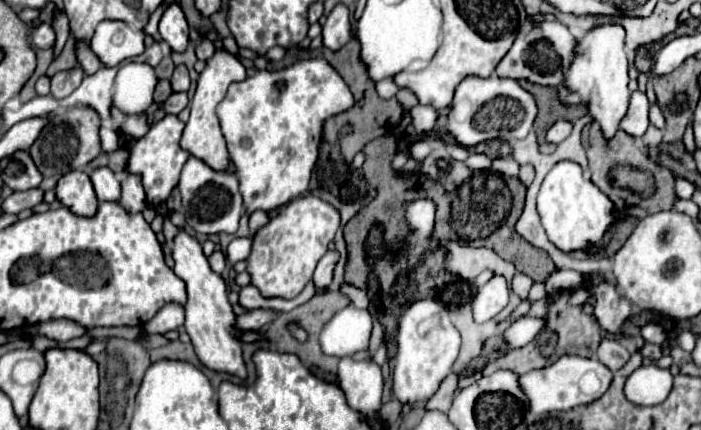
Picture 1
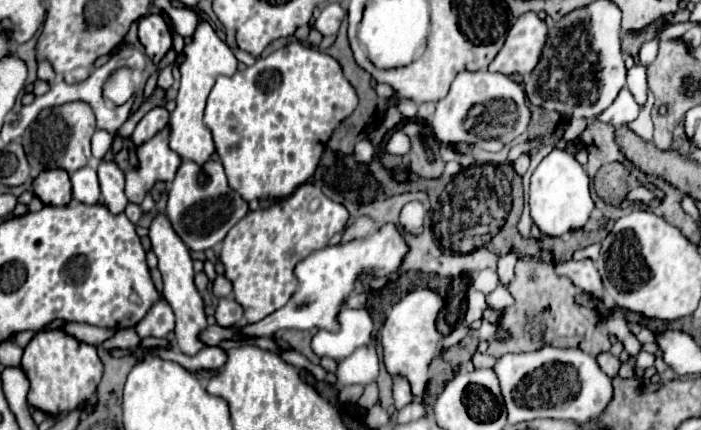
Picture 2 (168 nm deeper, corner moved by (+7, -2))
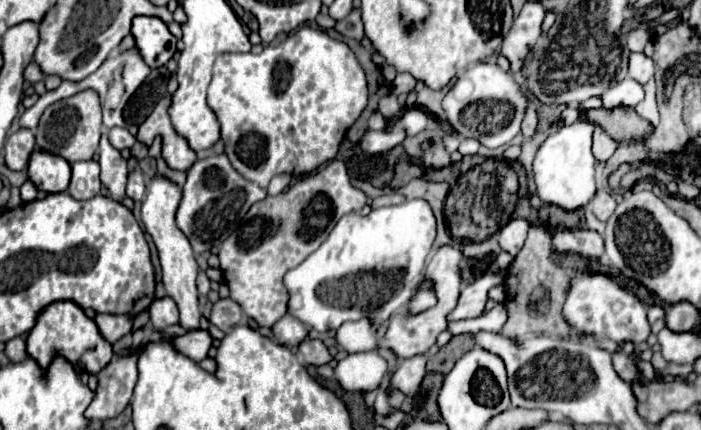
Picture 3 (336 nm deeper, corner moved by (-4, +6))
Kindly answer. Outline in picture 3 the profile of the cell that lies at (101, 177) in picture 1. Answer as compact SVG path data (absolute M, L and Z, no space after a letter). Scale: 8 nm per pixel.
M95 160L71 164L71 182L67 192L75 200L89 200L91 196L97 196L99 190L99 164L95 164Z

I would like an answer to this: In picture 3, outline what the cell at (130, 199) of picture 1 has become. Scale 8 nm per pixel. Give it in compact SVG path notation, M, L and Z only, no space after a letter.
M107 128L101 130L101 142L99 142L99 166L101 166L101 184L109 190L109 196L113 200L125 198L125 186L127 186L127 160L121 158L119 150L115 150L107 140Z

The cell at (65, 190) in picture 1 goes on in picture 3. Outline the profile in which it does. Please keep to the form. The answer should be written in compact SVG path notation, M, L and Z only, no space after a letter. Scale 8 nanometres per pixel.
M33 150L29 156L27 164L27 174L29 180L45 192L65 192L67 184L71 180L71 168L67 160L61 156L43 152L43 150Z

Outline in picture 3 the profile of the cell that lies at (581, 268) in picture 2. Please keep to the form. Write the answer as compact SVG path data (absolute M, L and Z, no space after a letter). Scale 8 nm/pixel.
M563 228L551 234L557 252L575 252L585 258L599 258L603 254L603 236L589 228Z

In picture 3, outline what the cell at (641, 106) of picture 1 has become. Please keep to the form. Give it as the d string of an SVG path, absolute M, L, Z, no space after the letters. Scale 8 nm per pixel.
M625 78L617 84L613 84L607 92L603 92L603 106L605 108L617 108L617 106L637 106L643 100L645 92L643 86L631 78Z

